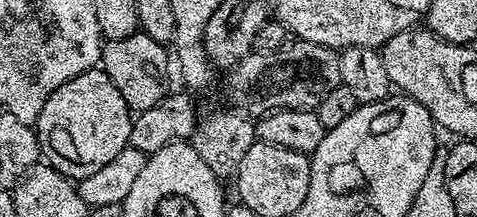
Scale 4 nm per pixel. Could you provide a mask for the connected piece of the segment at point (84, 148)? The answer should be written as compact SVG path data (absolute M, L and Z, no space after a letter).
M103 68L82 72L66 80L42 104L34 129L43 161L66 178L79 180L90 176L129 146L133 117L126 100L122 100L122 92L114 88L114 80L106 76Z

